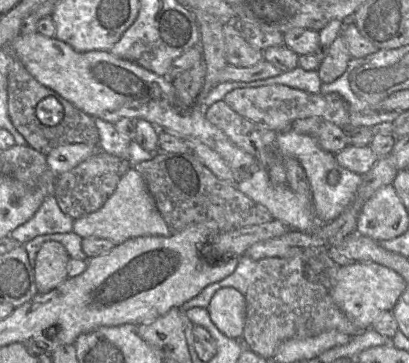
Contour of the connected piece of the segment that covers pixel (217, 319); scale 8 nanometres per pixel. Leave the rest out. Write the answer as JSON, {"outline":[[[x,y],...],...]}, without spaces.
{"outline":[[[236,288],[219,289],[210,301],[208,312],[212,322],[227,337],[242,337],[246,319],[246,299]]]}

